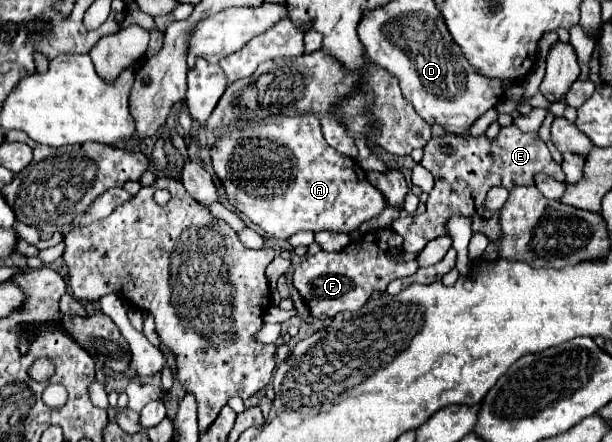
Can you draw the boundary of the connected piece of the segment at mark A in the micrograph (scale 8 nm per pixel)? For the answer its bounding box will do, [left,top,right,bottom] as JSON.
[212,113,388,239]

